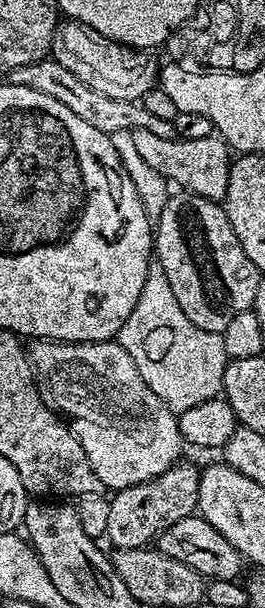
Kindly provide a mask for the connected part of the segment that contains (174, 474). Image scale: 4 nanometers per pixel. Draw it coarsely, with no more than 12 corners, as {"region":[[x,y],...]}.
{"region":[[174,464],[110,497],[114,549],[148,547],[196,513],[202,473]]}

